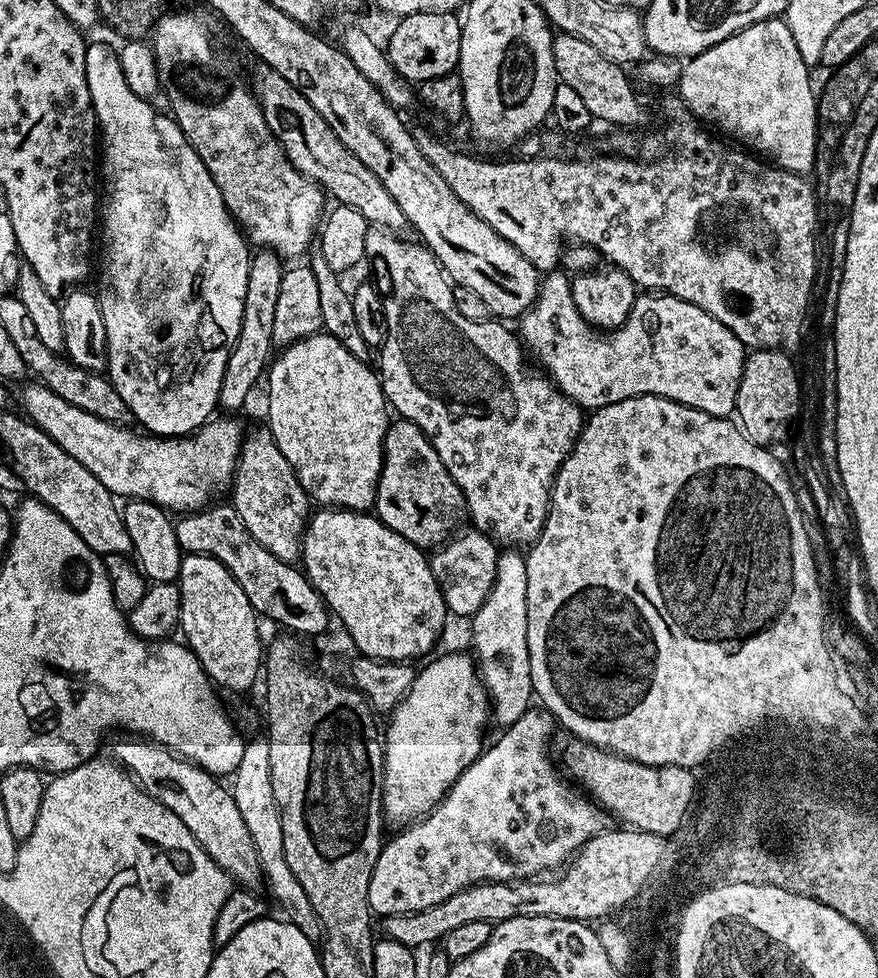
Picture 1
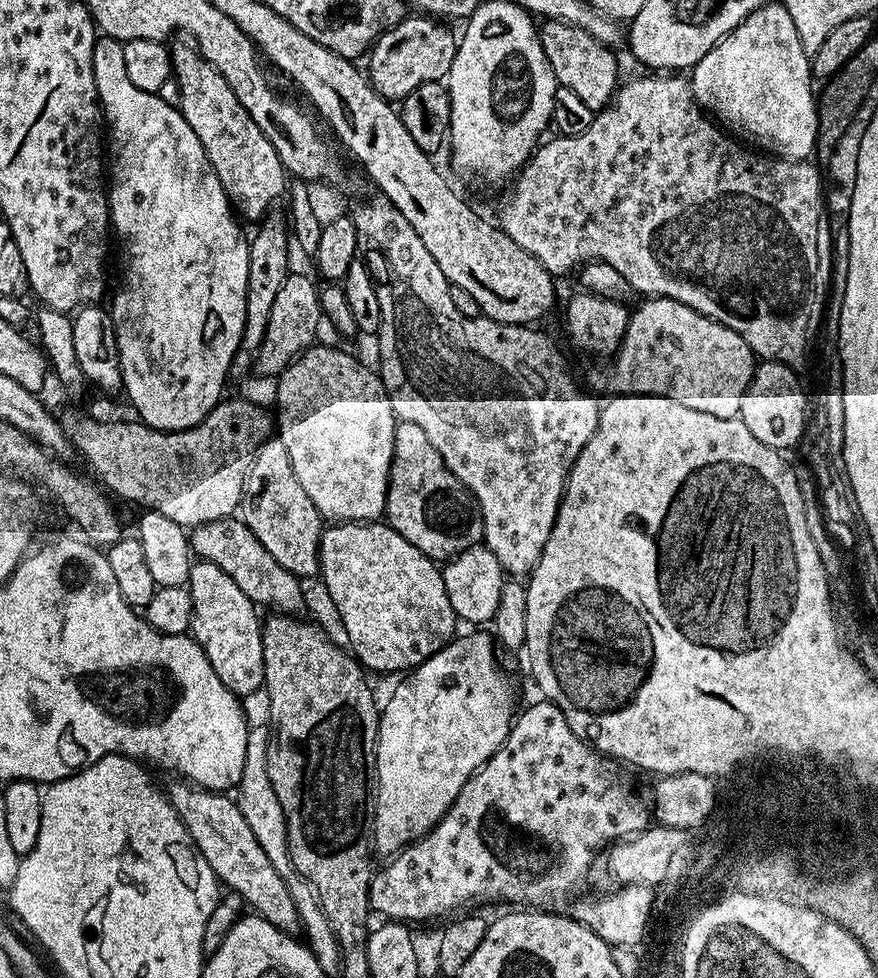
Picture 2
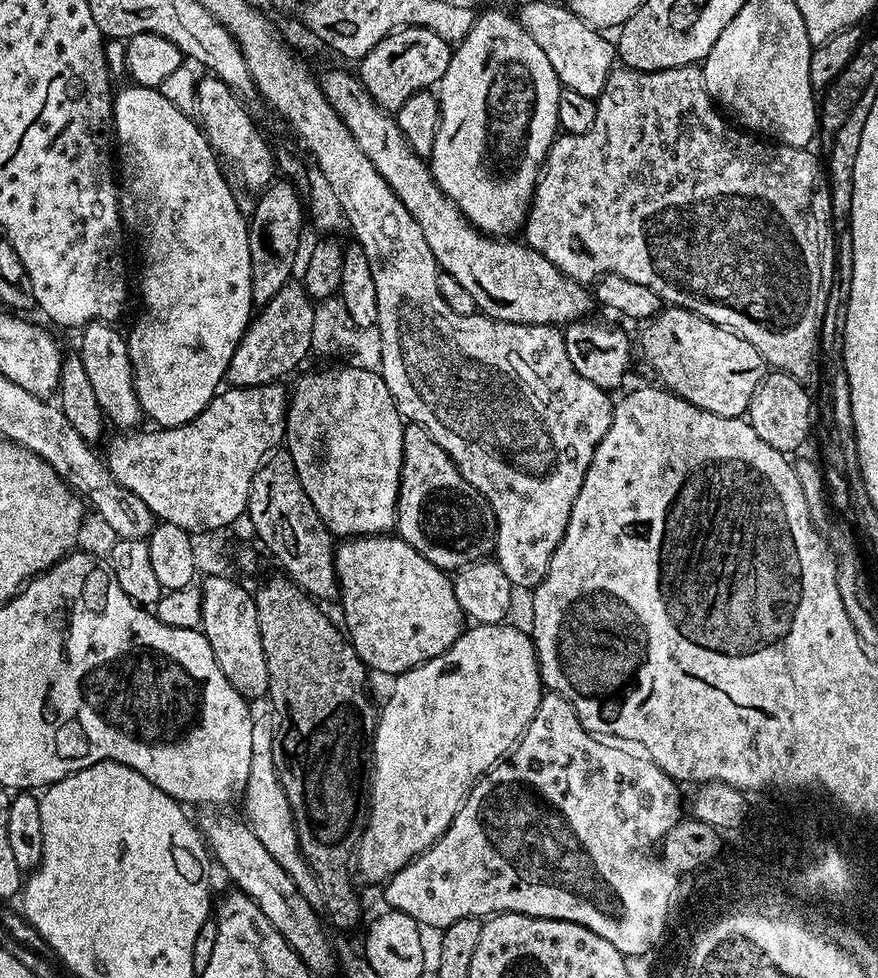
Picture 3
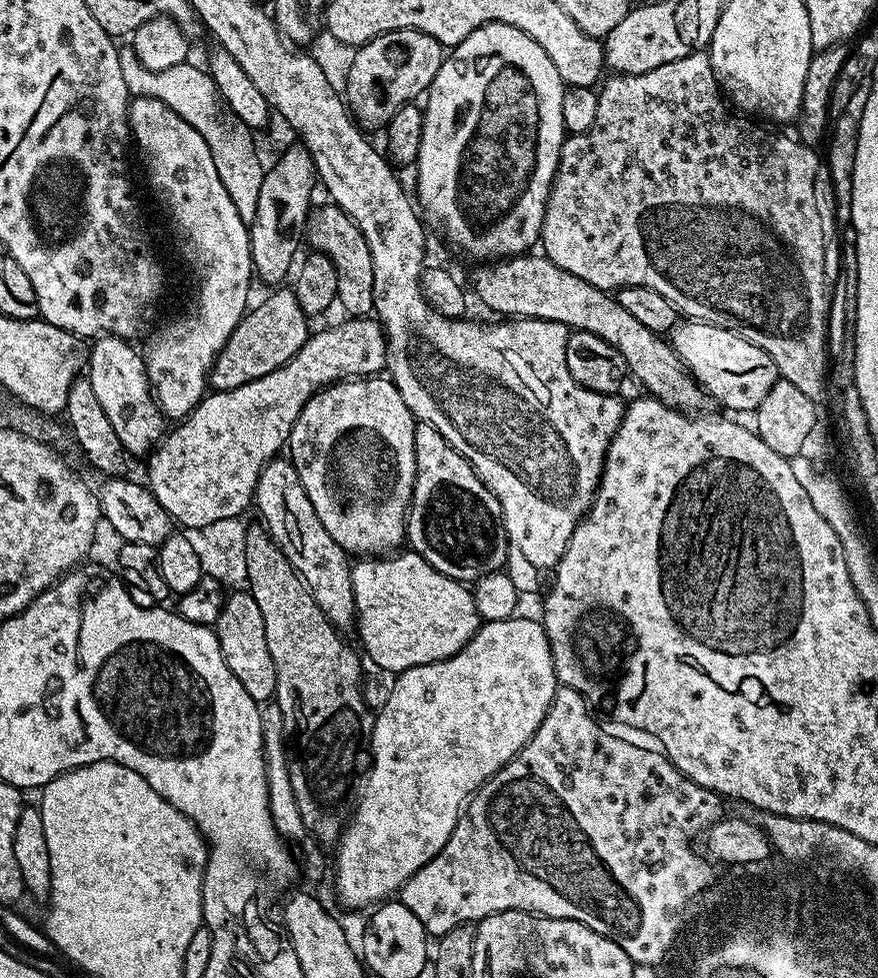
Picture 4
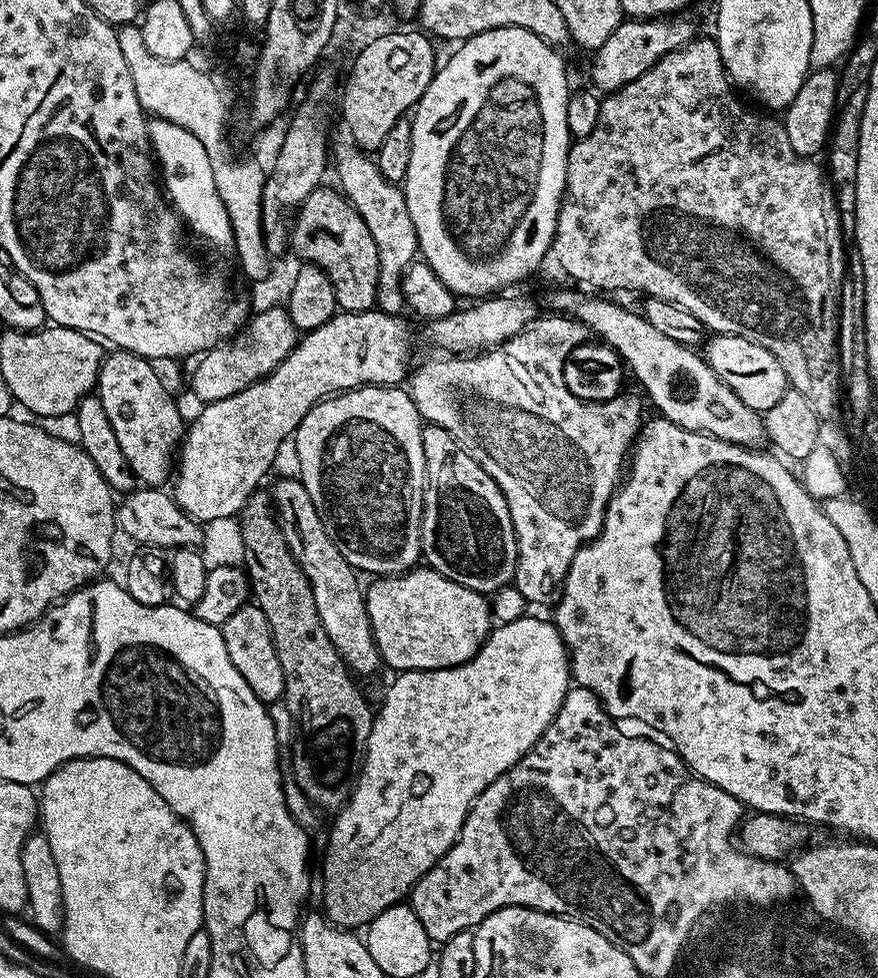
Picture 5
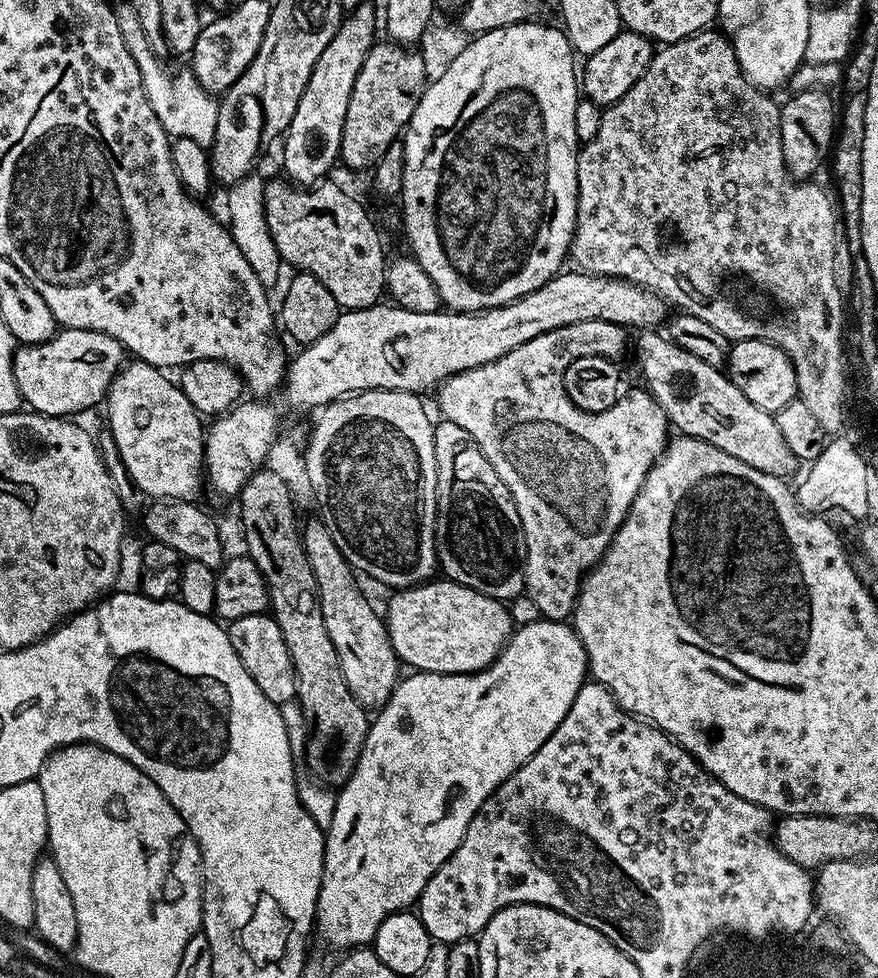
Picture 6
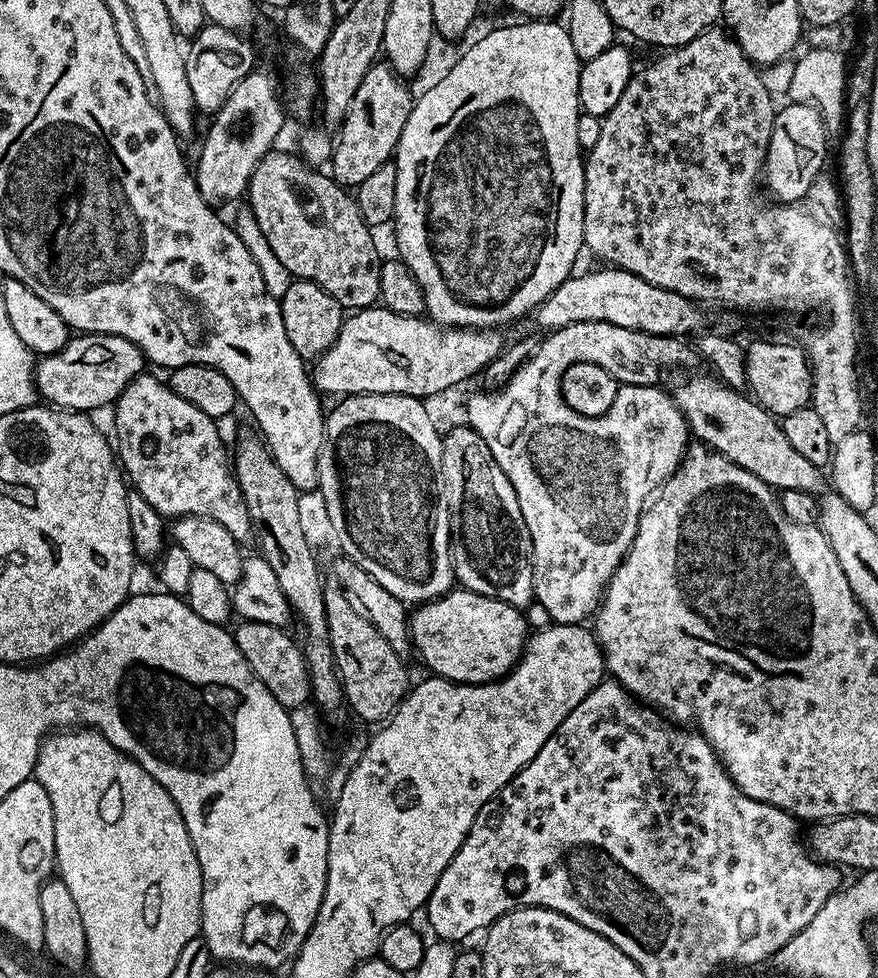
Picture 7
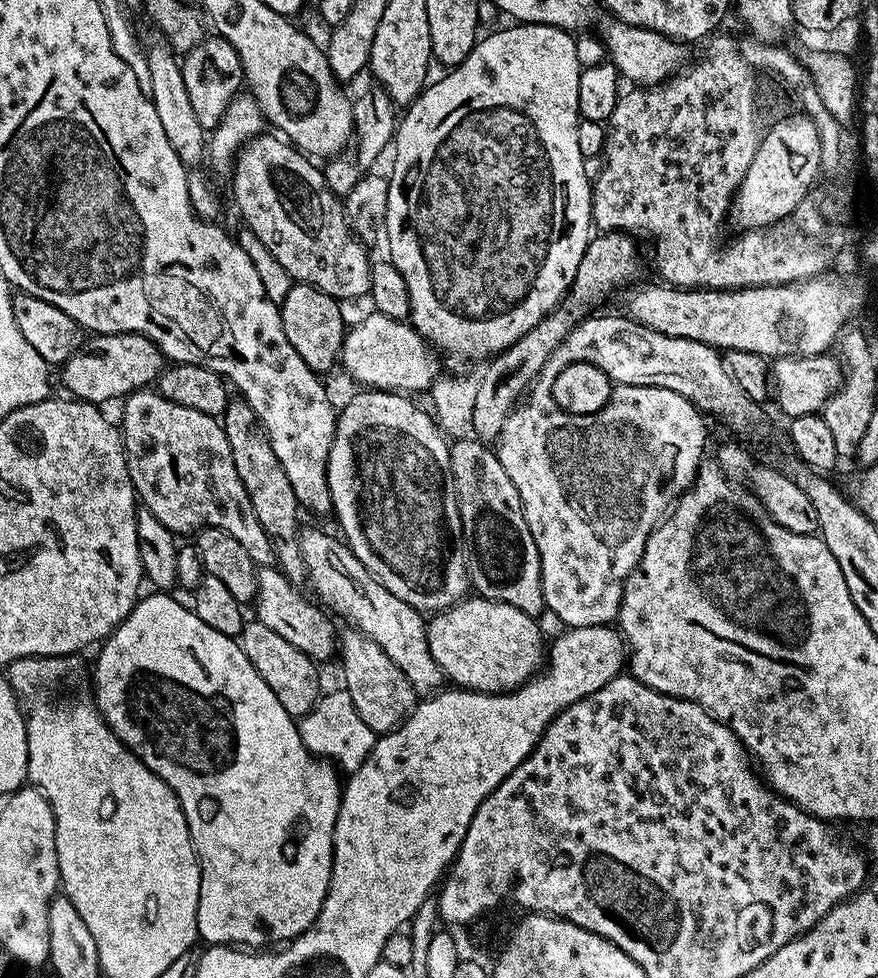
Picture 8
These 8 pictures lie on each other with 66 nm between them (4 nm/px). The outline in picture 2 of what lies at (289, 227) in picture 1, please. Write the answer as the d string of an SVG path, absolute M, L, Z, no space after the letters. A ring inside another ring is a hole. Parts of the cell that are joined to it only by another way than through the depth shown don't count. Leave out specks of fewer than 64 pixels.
M191 43L172 44L174 83L180 91L178 107L190 122L190 130L198 134L206 158L222 182L224 193L235 211L253 222L269 215L272 203L284 192L286 173L274 146L258 130L258 122L246 114L246 106L238 102L238 94L230 90L230 82Z

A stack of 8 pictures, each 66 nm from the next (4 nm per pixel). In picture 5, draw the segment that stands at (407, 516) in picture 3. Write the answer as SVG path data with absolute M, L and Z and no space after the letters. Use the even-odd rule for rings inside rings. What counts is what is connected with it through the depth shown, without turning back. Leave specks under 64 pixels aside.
M425 423L422 446L428 459L428 484L424 488L420 551L427 567L475 592L495 594L499 588L509 587L516 579L520 555L510 506L502 490L472 454L462 448L442 426Z

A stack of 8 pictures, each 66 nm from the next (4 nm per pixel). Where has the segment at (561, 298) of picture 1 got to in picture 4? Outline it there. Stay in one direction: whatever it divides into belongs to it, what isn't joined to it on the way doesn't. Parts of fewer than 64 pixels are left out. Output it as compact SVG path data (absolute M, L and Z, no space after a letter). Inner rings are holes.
M703 322L677 323L670 332L672 349L680 356L680 361L688 367L692 377L700 383L709 397L720 404L733 408L736 412L755 413L756 407L770 394L776 385L778 373L774 358L766 354L754 342L746 342L737 332L729 328L720 328L716 324Z

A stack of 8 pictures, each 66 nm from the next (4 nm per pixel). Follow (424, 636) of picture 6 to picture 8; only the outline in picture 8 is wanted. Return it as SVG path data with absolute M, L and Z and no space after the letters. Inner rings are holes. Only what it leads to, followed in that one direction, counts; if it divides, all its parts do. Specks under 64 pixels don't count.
M465 598L453 604L451 608L445 608L433 615L427 621L428 625L428 645L430 646L430 654L434 654L434 662L438 662L438 666L444 671L445 677L449 681L453 680L453 685L459 686L464 690L474 692L513 692L514 689L520 688L525 682L531 680L533 676L541 671L542 665L546 660L546 637L540 633L540 628L536 624L533 617L527 616L522 610L518 610L514 606L510 606L506 602L498 602L497 600L485 600L483 598Z

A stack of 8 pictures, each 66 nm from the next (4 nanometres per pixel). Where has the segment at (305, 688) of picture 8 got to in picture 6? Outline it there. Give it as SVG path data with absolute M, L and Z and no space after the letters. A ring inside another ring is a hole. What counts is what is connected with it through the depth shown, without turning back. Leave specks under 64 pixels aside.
M259 612L243 616L227 625L230 646L234 646L234 654L242 658L242 666L246 666L246 674L254 678L254 683L270 702L281 705L296 700L296 675L290 654L286 650L286 642L282 638L282 630L272 615Z

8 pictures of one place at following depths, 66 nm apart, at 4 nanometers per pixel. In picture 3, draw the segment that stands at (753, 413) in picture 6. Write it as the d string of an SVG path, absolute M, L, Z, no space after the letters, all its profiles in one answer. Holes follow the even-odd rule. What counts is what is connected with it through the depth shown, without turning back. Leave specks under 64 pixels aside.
M336 68L325 76L319 77L320 88L326 94L330 106L346 122L354 142L362 146L362 154L374 162L378 174L386 178L390 190L398 194L402 206L410 210L414 222L422 226L422 234L426 234L426 246L434 254L437 265L441 272L449 272L454 282L460 283L467 292L471 294L476 303L477 309L483 315L489 316L492 320L505 320L515 324L551 324L553 326L567 326L579 321L594 308L594 296L588 292L583 283L572 280L565 272L560 272L544 257L538 254L538 250L528 247L527 243L519 242L512 238L497 238L480 232L469 222L458 210L458 206L438 186L436 179L432 177L432 169L429 161L423 156L414 154L414 150L406 142L402 130L398 130L395 115L389 114L383 108L378 107L370 98L370 94L364 89L355 75L352 76L342 69Z

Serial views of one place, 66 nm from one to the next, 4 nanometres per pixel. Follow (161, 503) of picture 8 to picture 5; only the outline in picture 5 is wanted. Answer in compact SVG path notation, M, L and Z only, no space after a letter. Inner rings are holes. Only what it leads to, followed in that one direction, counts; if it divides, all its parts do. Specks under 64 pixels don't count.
M112 350L104 357L100 364L100 379L98 381L98 395L102 407L106 409L106 418L110 418L110 426L114 426L114 435L122 445L122 454L126 454L126 462L130 462L132 472L137 481L144 486L164 486L169 483L174 472L174 461L178 456L178 449L184 439L186 419L180 413L174 397L168 393L166 385L160 381L156 373L157 365L144 356L123 350Z

